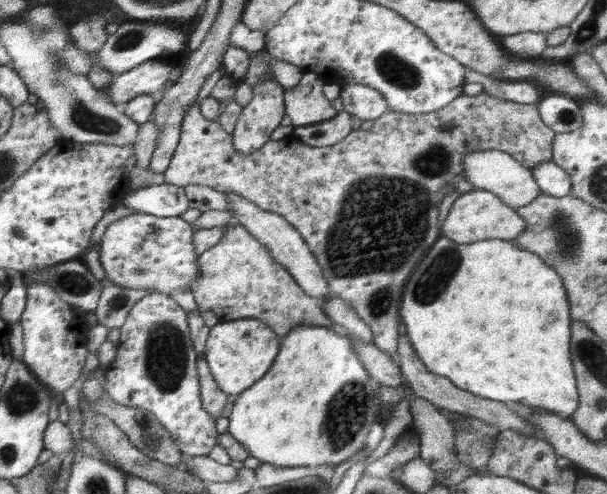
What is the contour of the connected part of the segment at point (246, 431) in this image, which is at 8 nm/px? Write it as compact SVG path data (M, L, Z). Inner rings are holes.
M295 326L289 334L281 337L281 346L271 368L249 388L239 393L231 411L229 419L228 433L241 442L243 448L251 454L251 457L261 460L261 463L273 464L279 468L295 468L295 466L318 466L319 464L329 464L332 467L338 466L341 462L355 456L361 448L366 447L367 433L371 430L373 424L379 420L380 406L378 404L377 388L380 384L375 381L367 370L363 368L363 362L359 360L357 352L353 350L349 336L339 334L338 330L327 328L327 326Z

